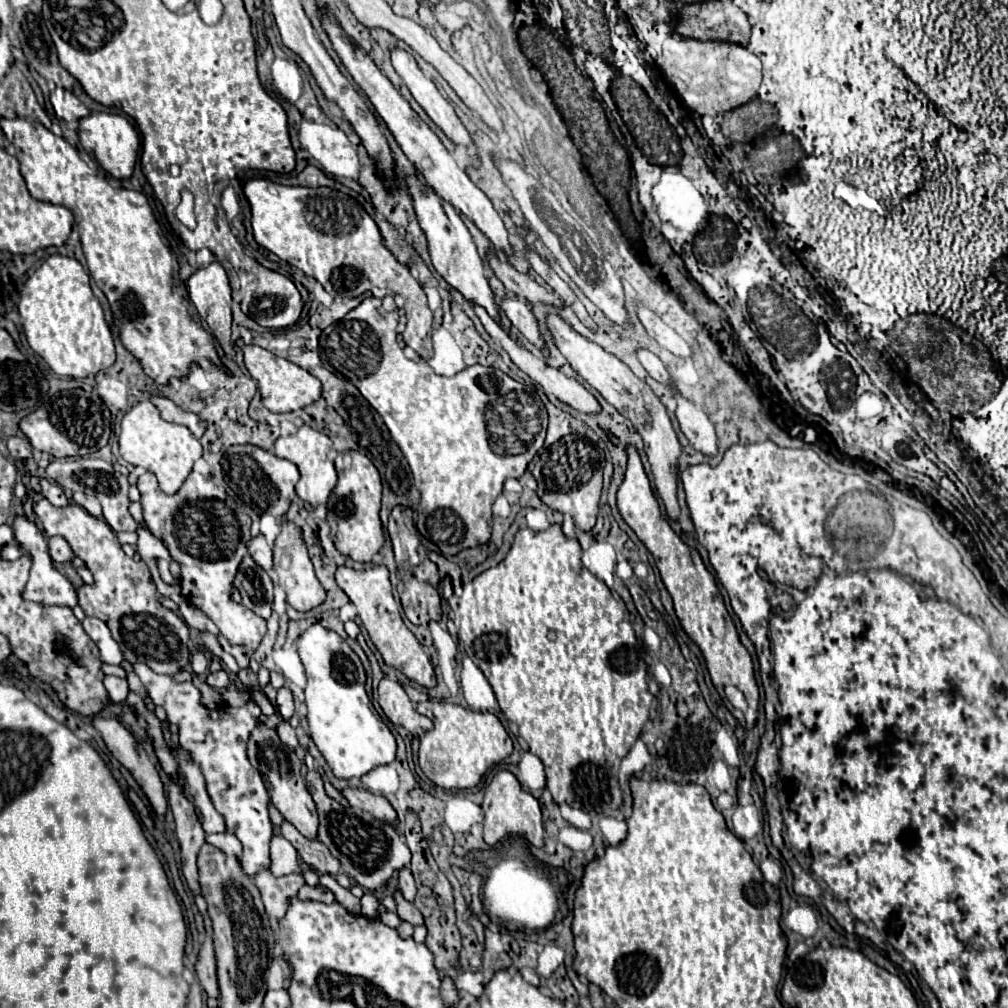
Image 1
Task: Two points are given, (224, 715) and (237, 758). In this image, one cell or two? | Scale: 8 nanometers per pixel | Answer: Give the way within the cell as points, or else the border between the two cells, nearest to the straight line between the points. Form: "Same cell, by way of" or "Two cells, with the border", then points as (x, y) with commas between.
Same cell, by way of (230, 736)

